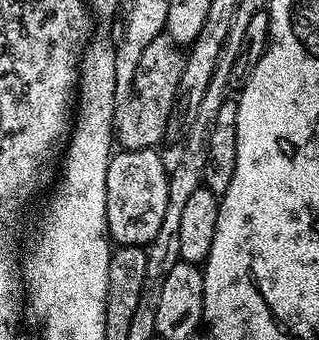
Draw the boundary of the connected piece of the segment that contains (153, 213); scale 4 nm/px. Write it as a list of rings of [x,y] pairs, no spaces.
[[[146,147],[145,149],[133,149],[132,151],[119,149],[112,154],[109,161],[109,173],[105,177],[105,185],[107,186],[107,233],[112,244],[121,247],[146,247],[157,237],[157,233],[161,229],[161,221],[165,221],[165,205],[169,205],[169,181],[167,180],[169,167],[168,164],[163,164],[163,159],[158,155],[159,153],[156,148]]]

